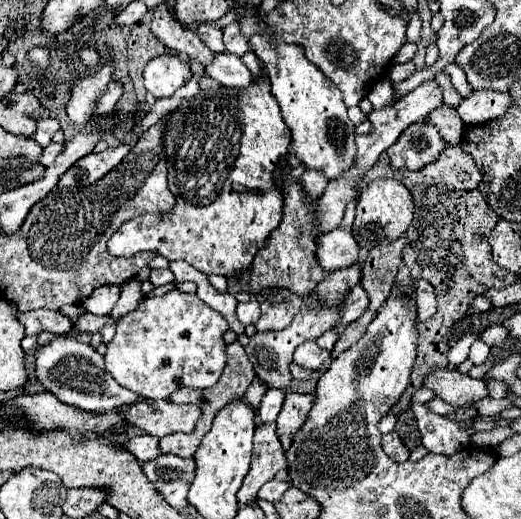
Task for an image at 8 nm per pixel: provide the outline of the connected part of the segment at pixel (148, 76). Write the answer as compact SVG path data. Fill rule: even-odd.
M160 55L144 67L144 85L146 91L156 99L170 97L176 89L186 85L192 79L188 63L178 55Z

